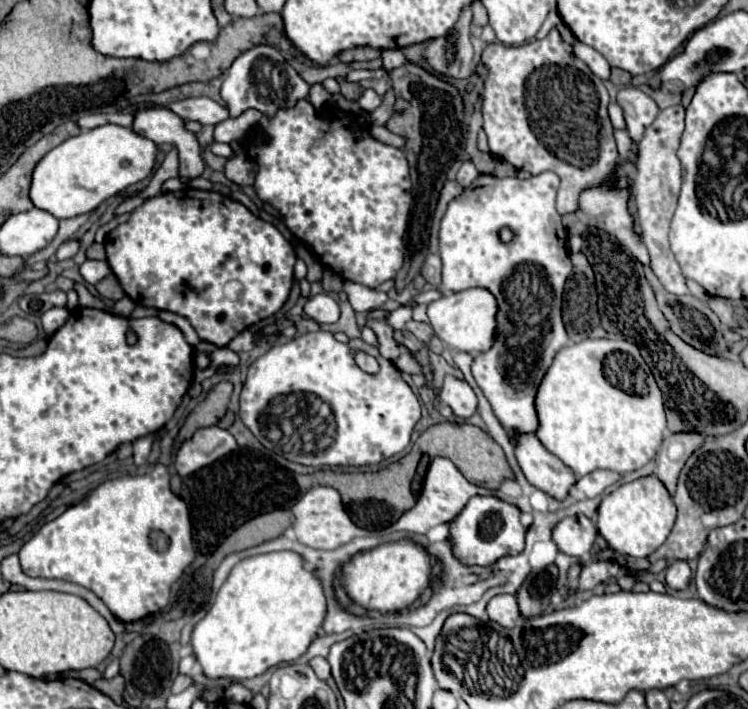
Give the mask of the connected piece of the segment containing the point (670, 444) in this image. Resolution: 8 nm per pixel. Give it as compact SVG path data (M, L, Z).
M673 433L673 435L665 437L665 441L657 453L657 477L665 485L665 489L669 491L671 497L675 495L677 477L679 477L685 461L695 451L695 447L699 447L699 443L703 443L703 441L705 441L705 437L695 435L695 433Z

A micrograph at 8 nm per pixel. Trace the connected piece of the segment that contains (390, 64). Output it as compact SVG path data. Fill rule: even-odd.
M383 51L381 57L383 57L383 67L385 69L395 69L395 67L401 67L405 63L403 51Z

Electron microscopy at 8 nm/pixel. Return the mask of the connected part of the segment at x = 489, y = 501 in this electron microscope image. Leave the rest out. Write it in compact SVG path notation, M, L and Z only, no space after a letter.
M493 495L471 497L465 509L449 523L451 551L463 565L493 565L505 555L517 555L525 547L527 529L521 525L521 513L515 505L509 505Z

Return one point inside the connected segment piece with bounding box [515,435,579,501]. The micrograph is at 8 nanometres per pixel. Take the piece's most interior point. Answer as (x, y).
(542, 469)

